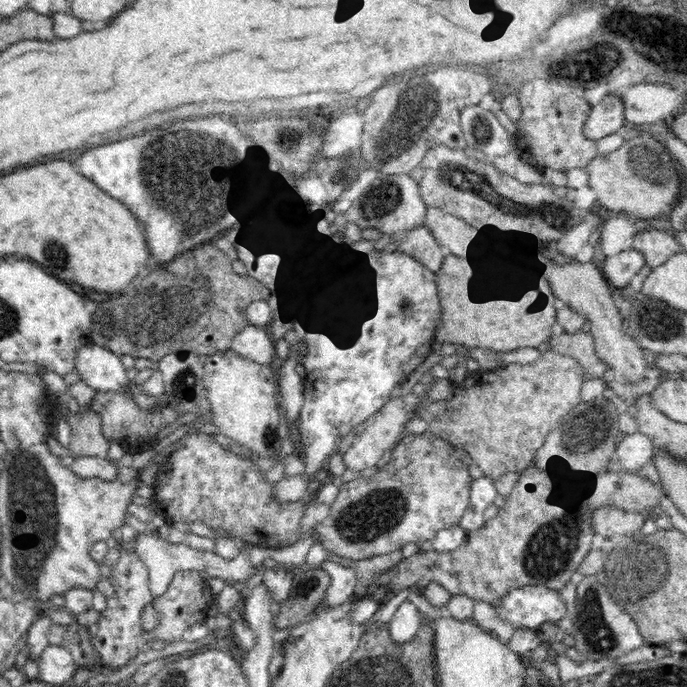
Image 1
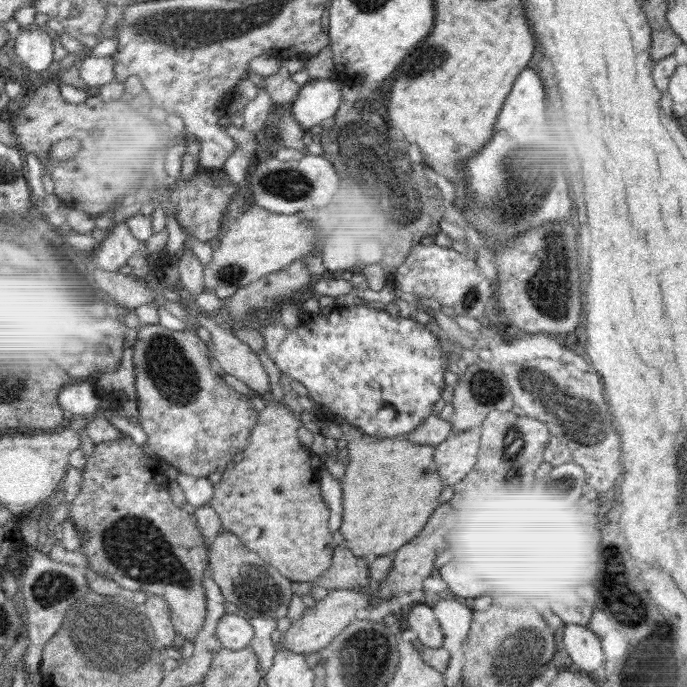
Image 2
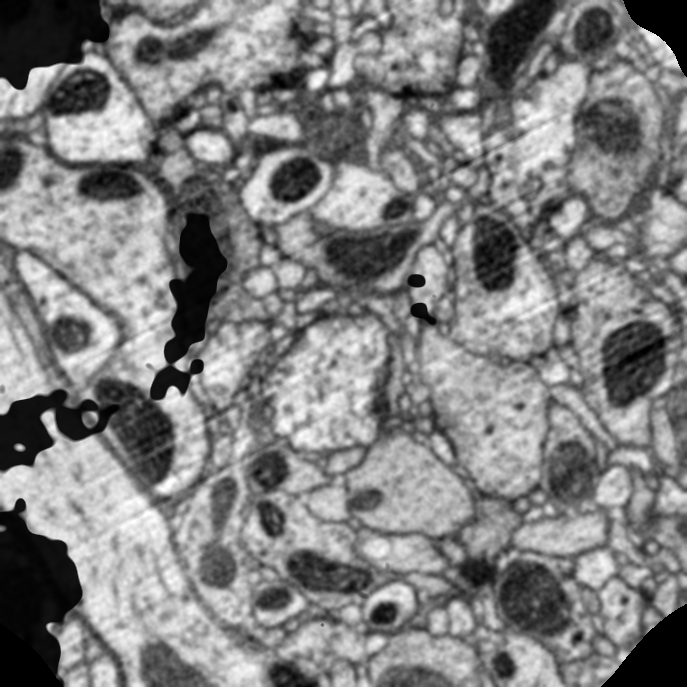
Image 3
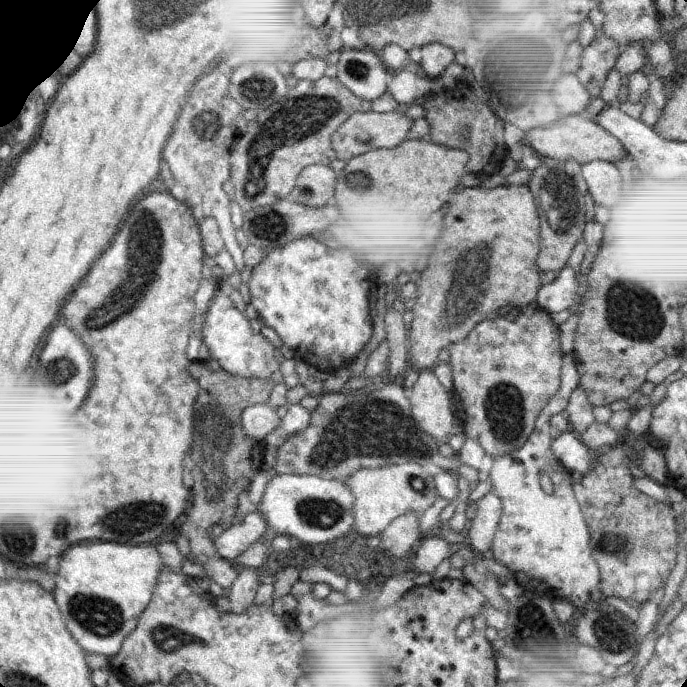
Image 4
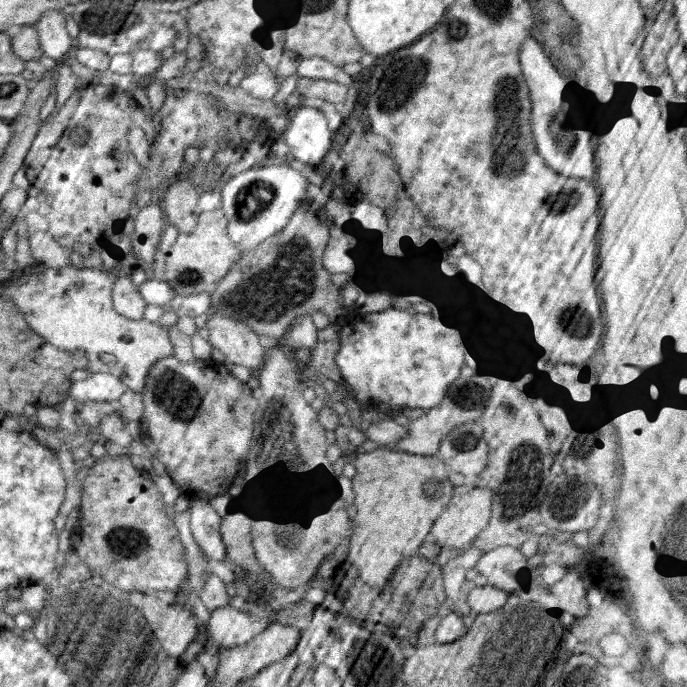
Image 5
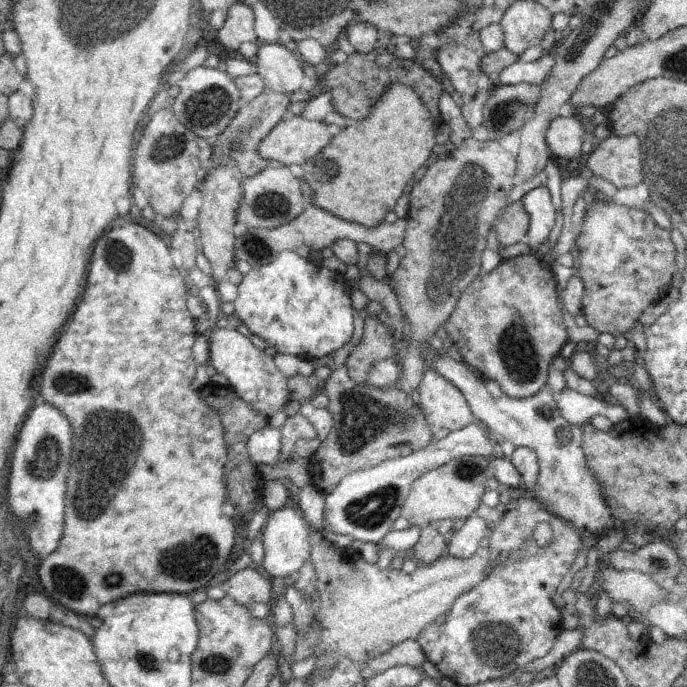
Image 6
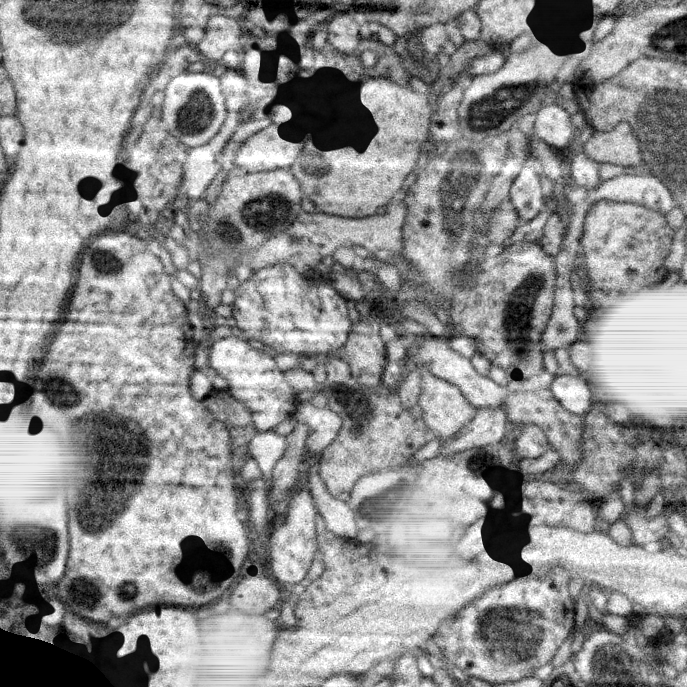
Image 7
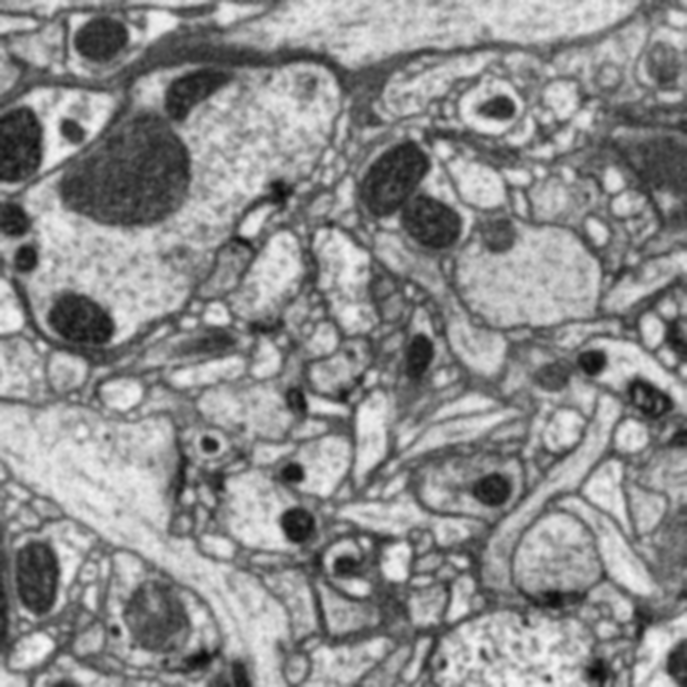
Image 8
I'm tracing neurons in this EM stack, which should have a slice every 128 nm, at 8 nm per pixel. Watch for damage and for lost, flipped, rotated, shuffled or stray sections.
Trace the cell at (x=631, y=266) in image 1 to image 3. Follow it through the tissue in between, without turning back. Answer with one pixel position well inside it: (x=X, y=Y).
(x=462, y=620)

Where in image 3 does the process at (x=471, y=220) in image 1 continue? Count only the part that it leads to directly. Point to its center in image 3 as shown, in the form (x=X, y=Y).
(x=316, y=558)

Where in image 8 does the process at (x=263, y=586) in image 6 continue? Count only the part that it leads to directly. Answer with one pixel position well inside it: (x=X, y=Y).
(x=67, y=369)

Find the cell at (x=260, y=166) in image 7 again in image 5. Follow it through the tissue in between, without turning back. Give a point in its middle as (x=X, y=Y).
(x=470, y=510)

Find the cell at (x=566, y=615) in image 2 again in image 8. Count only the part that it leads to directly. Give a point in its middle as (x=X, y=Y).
(x=563, y=96)

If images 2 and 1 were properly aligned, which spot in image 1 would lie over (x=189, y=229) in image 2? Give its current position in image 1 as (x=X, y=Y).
(x=230, y=499)

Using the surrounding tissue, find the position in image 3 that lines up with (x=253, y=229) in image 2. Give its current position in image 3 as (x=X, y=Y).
(x=335, y=198)

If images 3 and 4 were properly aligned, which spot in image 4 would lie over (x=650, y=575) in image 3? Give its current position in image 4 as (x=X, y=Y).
(x=633, y=90)

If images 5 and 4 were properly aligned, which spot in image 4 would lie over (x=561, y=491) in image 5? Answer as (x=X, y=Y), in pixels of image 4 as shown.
(x=258, y=95)

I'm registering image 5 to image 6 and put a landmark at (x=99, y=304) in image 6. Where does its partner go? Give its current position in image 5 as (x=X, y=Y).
(x=583, y=278)

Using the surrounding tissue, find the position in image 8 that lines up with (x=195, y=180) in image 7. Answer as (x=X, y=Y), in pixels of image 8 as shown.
(x=425, y=138)

